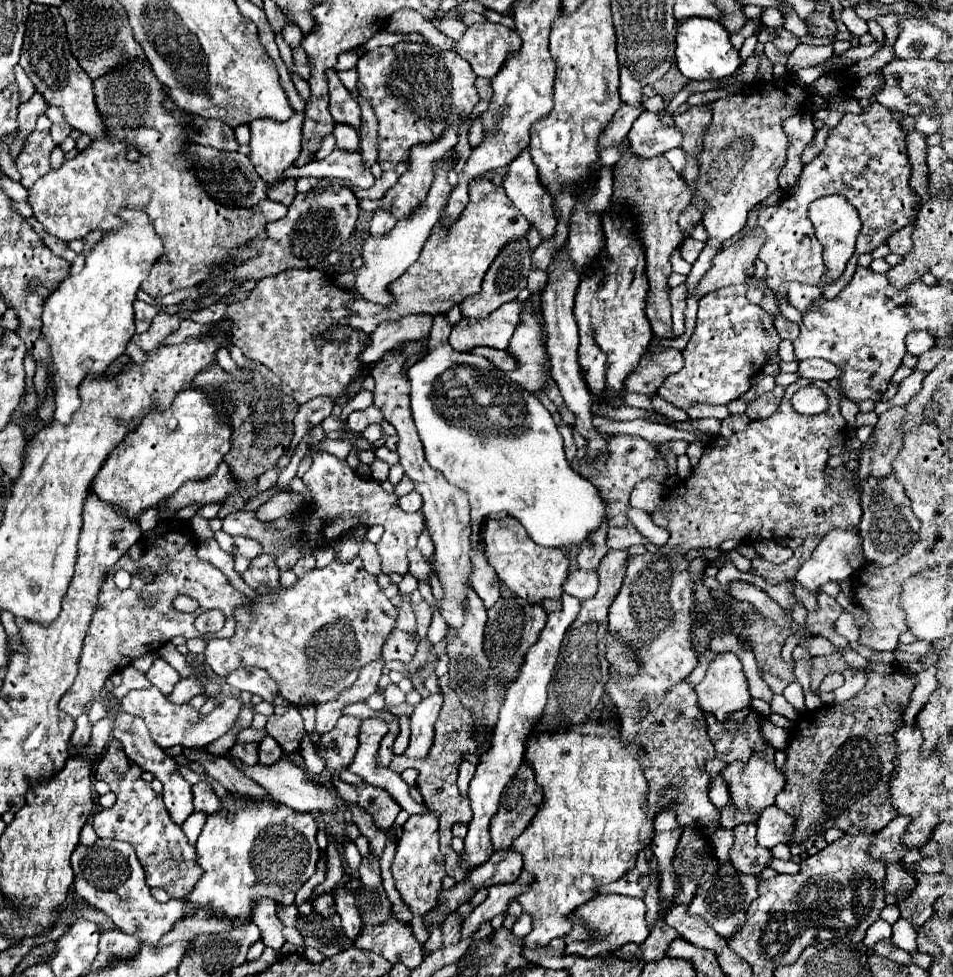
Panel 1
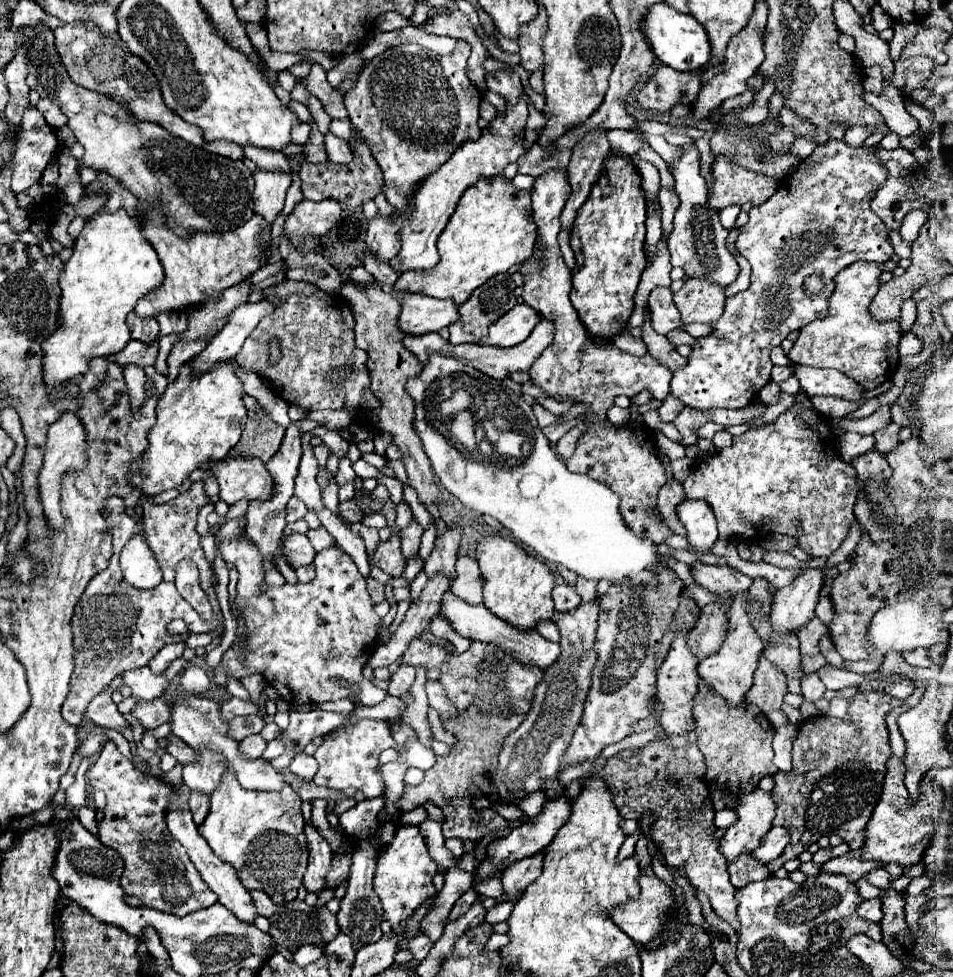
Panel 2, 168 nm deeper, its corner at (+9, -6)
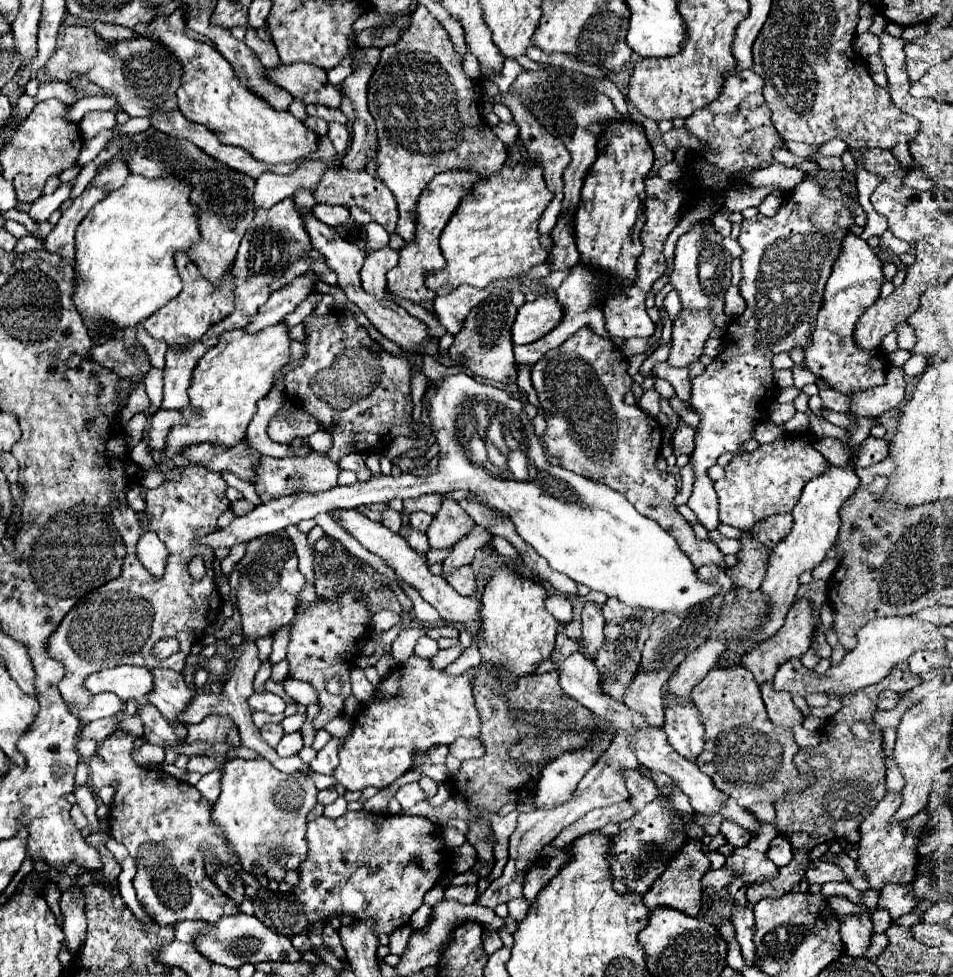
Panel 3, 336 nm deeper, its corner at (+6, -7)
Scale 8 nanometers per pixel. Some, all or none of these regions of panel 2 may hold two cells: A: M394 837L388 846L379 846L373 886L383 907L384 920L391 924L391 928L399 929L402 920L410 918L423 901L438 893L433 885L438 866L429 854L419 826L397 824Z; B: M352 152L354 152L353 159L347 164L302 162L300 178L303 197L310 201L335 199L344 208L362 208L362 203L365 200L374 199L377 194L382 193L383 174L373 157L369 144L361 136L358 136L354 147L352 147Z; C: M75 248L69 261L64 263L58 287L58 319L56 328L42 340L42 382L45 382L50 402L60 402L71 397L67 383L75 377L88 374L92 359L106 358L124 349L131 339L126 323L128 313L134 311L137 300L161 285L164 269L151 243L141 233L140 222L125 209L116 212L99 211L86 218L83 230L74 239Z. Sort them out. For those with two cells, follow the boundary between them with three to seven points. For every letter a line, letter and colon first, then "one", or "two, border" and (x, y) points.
A: one
B: one
C: one

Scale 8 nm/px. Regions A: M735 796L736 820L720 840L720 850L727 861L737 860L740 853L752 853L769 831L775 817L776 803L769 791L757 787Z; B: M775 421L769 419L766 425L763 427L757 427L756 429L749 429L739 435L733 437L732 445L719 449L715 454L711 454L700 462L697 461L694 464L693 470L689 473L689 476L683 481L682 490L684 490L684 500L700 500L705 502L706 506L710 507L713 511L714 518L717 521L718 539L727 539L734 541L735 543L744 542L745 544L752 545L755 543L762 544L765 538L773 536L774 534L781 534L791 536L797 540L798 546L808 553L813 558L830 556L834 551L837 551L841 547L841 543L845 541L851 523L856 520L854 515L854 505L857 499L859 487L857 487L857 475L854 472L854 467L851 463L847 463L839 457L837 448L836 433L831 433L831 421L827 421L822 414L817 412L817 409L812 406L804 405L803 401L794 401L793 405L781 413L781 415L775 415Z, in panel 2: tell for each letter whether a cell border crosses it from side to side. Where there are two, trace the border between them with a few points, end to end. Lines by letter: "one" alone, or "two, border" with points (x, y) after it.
A: one
B: one

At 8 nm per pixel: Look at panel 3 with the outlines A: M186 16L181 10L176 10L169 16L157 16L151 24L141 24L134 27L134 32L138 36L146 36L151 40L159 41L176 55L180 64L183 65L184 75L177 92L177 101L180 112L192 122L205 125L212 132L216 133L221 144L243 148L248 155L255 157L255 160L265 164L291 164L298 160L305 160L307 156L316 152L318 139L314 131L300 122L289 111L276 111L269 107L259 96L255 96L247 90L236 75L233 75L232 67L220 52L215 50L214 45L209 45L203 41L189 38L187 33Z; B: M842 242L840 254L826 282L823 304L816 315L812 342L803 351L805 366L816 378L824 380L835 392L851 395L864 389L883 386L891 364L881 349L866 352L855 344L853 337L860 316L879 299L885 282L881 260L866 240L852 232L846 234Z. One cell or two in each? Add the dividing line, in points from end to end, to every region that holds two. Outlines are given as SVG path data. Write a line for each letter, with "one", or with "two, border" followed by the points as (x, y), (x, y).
A: one
B: one

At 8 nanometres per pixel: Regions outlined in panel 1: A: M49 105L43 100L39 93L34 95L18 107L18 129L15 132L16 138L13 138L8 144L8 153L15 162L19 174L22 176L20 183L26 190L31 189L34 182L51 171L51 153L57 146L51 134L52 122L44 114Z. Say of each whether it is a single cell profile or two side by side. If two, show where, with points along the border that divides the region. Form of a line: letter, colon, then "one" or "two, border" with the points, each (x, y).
A: two, border (43, 114), (36, 119), (34, 129), (27, 137), (26, 144), (18, 154), (15, 162)

